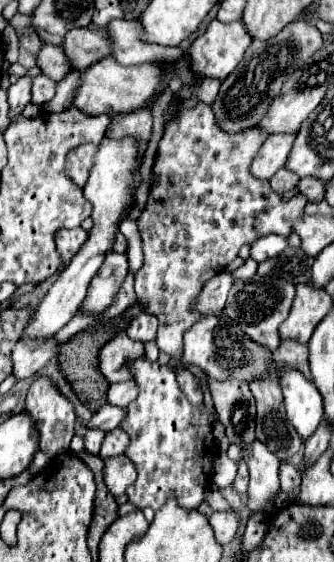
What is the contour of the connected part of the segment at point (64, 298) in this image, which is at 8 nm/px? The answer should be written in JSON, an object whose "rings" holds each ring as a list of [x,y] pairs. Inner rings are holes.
{"rings":[[[102,139],[100,149],[96,153],[96,163],[90,171],[88,183],[84,187],[84,195],[86,199],[92,203],[92,219],[94,219],[94,227],[90,229],[90,237],[88,243],[84,243],[84,247],[76,253],[76,257],[70,261],[70,265],[62,271],[62,275],[58,275],[58,279],[54,281],[54,285],[48,289],[46,297],[42,299],[42,303],[34,309],[26,329],[20,335],[20,341],[46,341],[52,335],[56,335],[76,313],[78,305],[84,301],[86,289],[88,289],[88,281],[92,281],[92,277],[96,275],[96,271],[100,269],[100,261],[104,259],[104,255],[108,251],[112,251],[112,243],[114,243],[114,235],[118,231],[118,223],[120,223],[120,215],[126,209],[128,201],[132,199],[130,193],[130,185],[132,185],[132,171],[136,167],[136,145],[134,139]]]}

